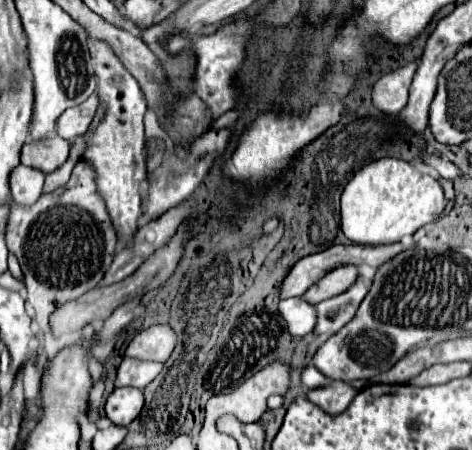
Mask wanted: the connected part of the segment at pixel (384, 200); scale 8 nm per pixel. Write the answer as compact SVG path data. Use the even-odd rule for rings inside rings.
M382 159L362 167L344 187L340 197L340 227L352 243L390 245L436 221L444 211L444 201L444 191L434 177L404 159Z

